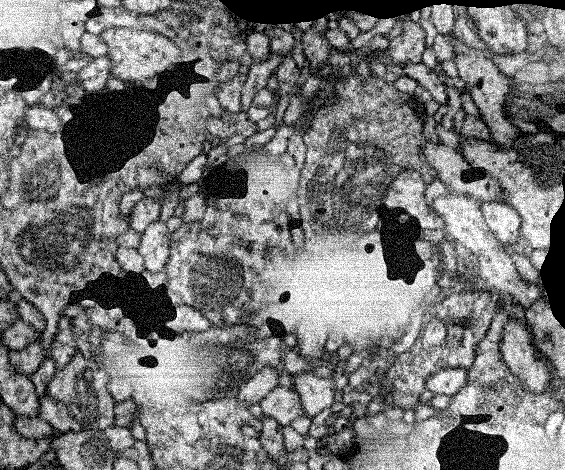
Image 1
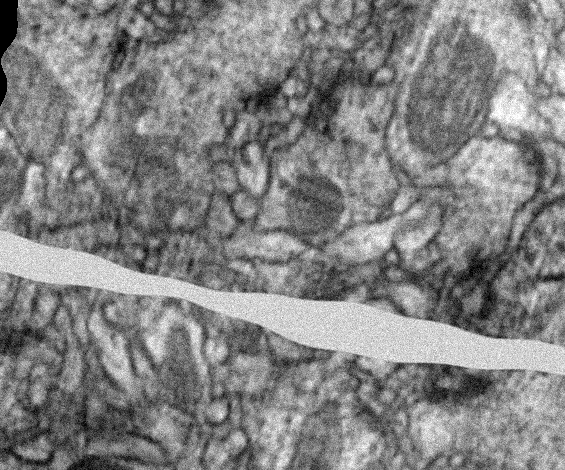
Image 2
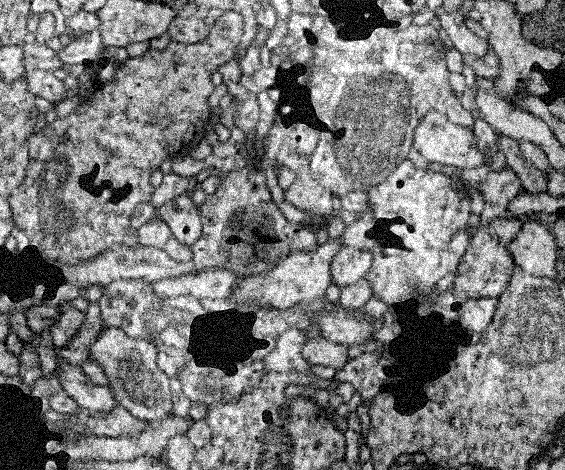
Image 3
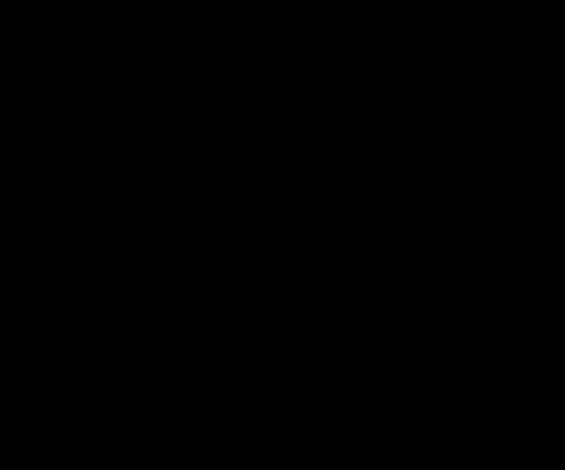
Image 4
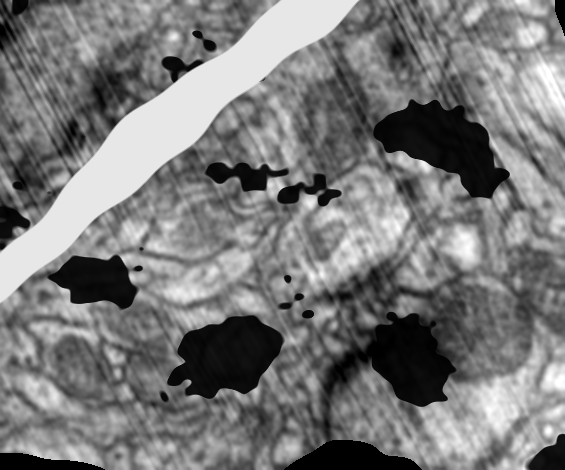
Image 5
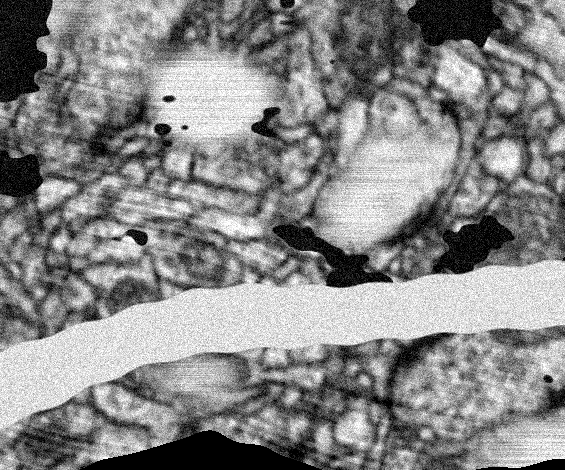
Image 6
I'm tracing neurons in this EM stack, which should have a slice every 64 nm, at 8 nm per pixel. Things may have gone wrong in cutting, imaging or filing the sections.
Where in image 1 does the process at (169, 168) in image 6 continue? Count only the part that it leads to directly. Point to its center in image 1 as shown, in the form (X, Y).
(154, 245)

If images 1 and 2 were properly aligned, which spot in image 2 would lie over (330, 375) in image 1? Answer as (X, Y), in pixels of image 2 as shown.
(433, 285)

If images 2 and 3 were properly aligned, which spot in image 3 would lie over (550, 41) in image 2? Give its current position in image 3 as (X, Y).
(466, 71)

